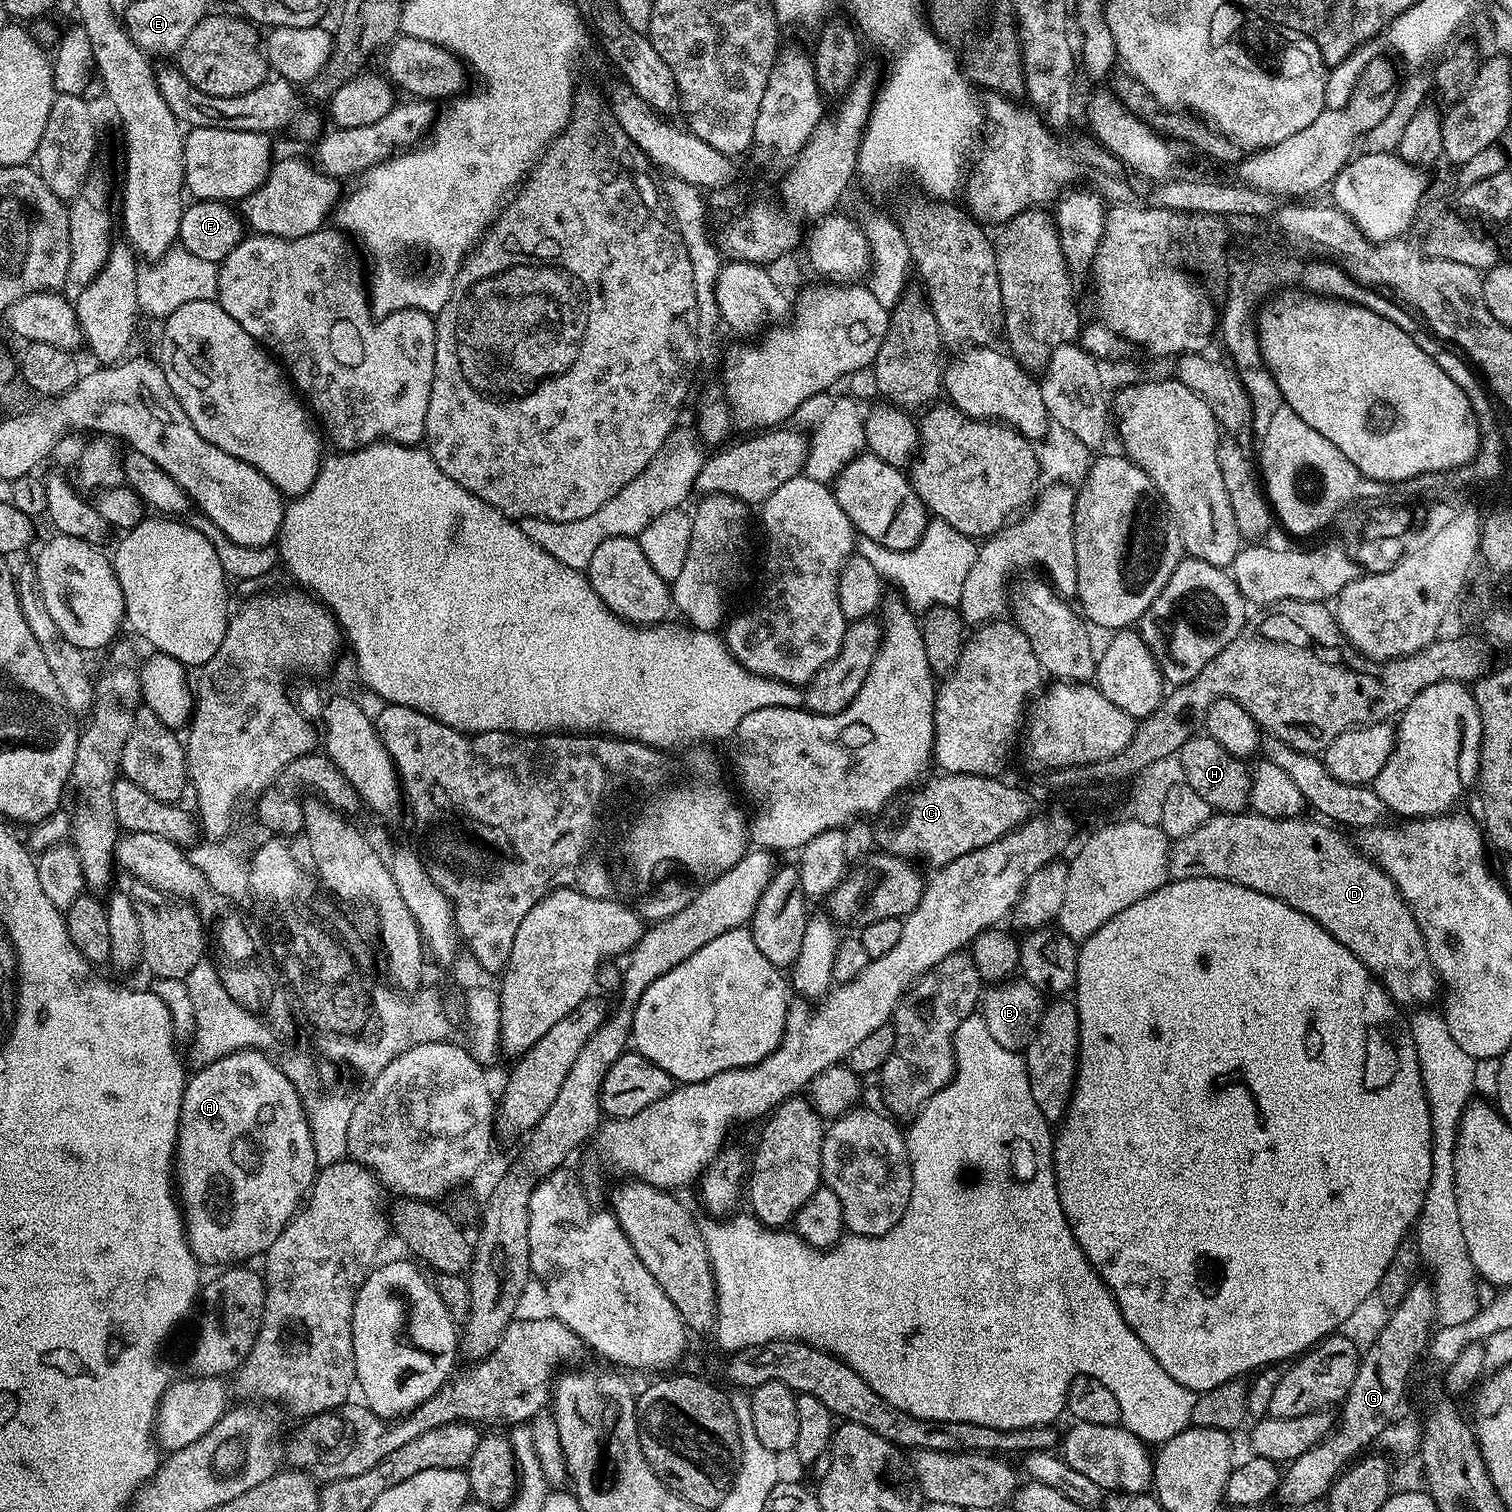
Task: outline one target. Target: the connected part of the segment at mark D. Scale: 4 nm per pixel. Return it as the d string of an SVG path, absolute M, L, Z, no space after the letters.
M1247 811L1212 814L1198 830L1194 830L1188 837L1177 839L1171 845L1168 875L1172 880L1218 878L1286 902L1286 906L1306 914L1318 926L1325 928L1335 940L1342 942L1350 954L1357 956L1368 967L1397 1005L1431 1005L1428 1003L1438 996L1438 977L1428 957L1428 947L1420 924L1394 882L1353 841L1351 844L1343 836L1343 831L1316 818L1304 819L1300 816L1266 818Z

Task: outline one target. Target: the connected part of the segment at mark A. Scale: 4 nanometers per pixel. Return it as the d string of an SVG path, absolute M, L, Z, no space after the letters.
M243 1048L237 1052L226 1054L214 1062L197 1067L196 1073L187 1077L182 1094L182 1106L178 1118L178 1134L176 1135L176 1159L174 1161L174 1188L178 1193L178 1203L184 1217L184 1234L192 1251L192 1257L201 1265L220 1264L216 1266L232 1266L237 1262L248 1262L251 1256L263 1257L274 1238L282 1234L292 1215L301 1207L306 1193L316 1179L318 1165L314 1154L314 1142L310 1138L310 1126L304 1113L304 1101L300 1099L294 1082L285 1074L283 1067L276 1064L263 1051L255 1048Z

